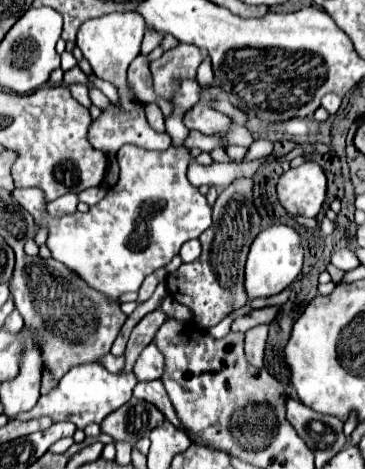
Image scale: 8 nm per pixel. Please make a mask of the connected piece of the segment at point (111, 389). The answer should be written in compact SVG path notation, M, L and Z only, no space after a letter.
M100 363L78 365L60 379L58 387L50 395L42 395L40 401L34 405L34 409L26 413L18 413L16 419L28 421L36 417L50 417L54 423L71 421L78 429L83 430L90 423L100 424L104 417L130 401L136 383L138 381L134 373L112 375Z

